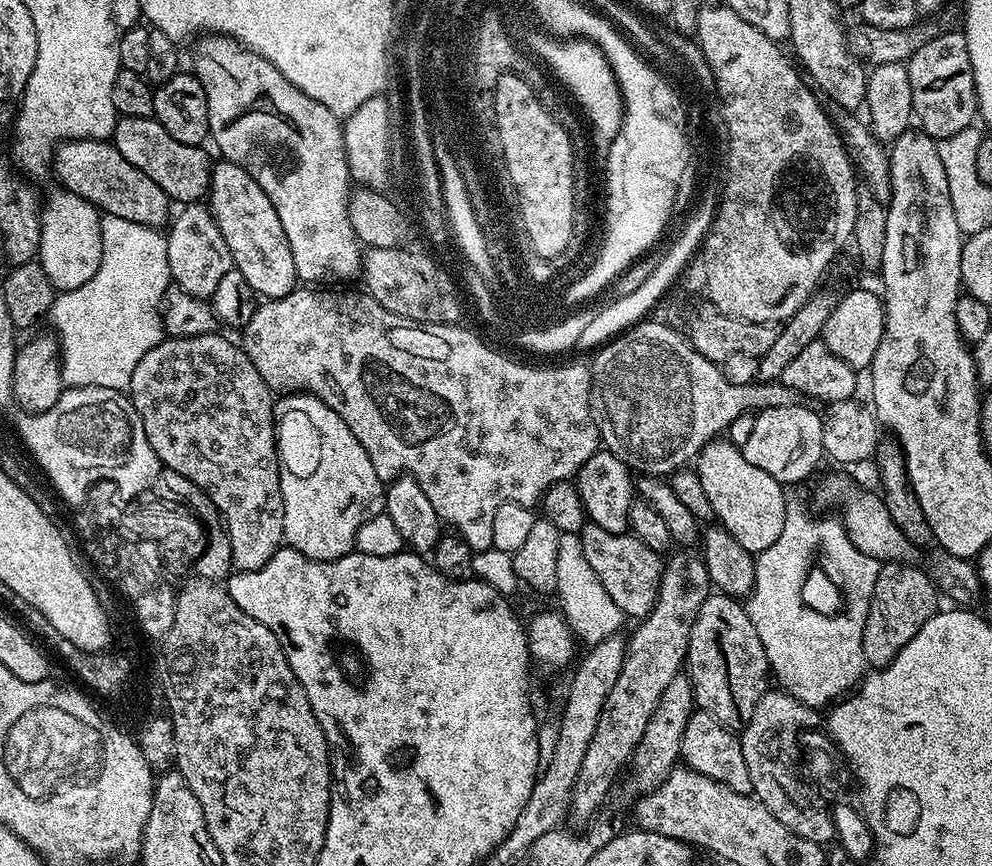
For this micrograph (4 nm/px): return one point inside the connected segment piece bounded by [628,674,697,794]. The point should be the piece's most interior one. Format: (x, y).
(658, 753)

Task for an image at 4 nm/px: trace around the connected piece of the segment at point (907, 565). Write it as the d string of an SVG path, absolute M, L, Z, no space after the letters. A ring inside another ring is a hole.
M888 562L881 567L878 582L874 582L874 594L866 614L866 630L862 634L864 658L873 669L888 665L938 610L938 589L931 575L920 568L915 568L912 562Z

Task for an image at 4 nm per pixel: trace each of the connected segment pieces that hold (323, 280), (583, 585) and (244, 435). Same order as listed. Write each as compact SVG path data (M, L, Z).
M204 34L196 42L196 57L193 58L193 66L191 65L191 67L194 69L194 75L202 82L202 90L206 90L206 98L208 99L208 130L211 143L214 142L220 147L221 153L219 155L223 159L228 160L230 163L236 163L247 174L250 174L251 178L254 178L258 182L258 186L269 196L270 202L274 204L274 209L278 212L278 216L281 219L286 240L290 244L297 277L308 286L336 286L339 285L336 284L339 280L348 280L351 276L359 277L362 265L362 252L360 256L362 245L356 238L356 230L350 222L350 214L348 213L348 197L350 195L348 184L350 185L350 177L348 175L348 159L344 149L344 129L341 117L335 116L329 108L322 106L322 102L314 102L314 98L302 94L302 90L298 90L298 86L291 84L270 61L259 56L257 52L253 52L251 48L244 47L233 36Z
M563 533L559 542L559 556L556 570L557 586L556 596L562 606L561 613L574 636L583 643L593 646L612 635L617 635L621 626L626 621L626 614L616 606L597 574L591 569L590 564L582 552L582 544L577 533Z
M211 332L161 340L143 356L138 366L134 366L127 391L161 465L169 472L182 474L208 495L228 529L233 569L249 572L266 566L284 544L284 503L280 460L276 457L274 392L262 374L258 374L243 347L239 343L231 344L220 335Z

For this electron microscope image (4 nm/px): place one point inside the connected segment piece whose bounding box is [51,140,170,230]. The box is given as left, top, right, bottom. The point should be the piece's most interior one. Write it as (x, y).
(93, 169)

